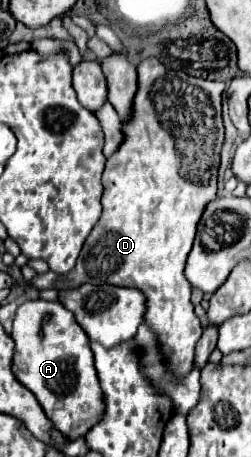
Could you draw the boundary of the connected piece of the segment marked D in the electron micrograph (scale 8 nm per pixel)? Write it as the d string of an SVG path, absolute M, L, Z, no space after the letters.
M154 56L138 64L138 90L132 100L132 114L128 120L122 122L124 140L118 146L118 150L106 160L106 170L102 174L104 210L100 220L92 228L90 236L86 238L76 266L66 276L38 274L28 284L38 290L42 288L72 290L86 282L98 280L98 284L114 284L114 286L142 290L146 294L146 306L148 306L144 320L158 334L168 364L176 374L180 374L180 372L188 372L188 364L192 364L194 360L194 346L202 336L202 324L194 314L194 306L190 302L192 286L184 276L184 264L192 248L200 216L204 214L208 202L216 198L220 150L224 142L224 124L222 124L220 108L222 108L222 92L226 84L192 78L186 72L180 74L180 78L170 70L166 74L164 72L166 66Z

